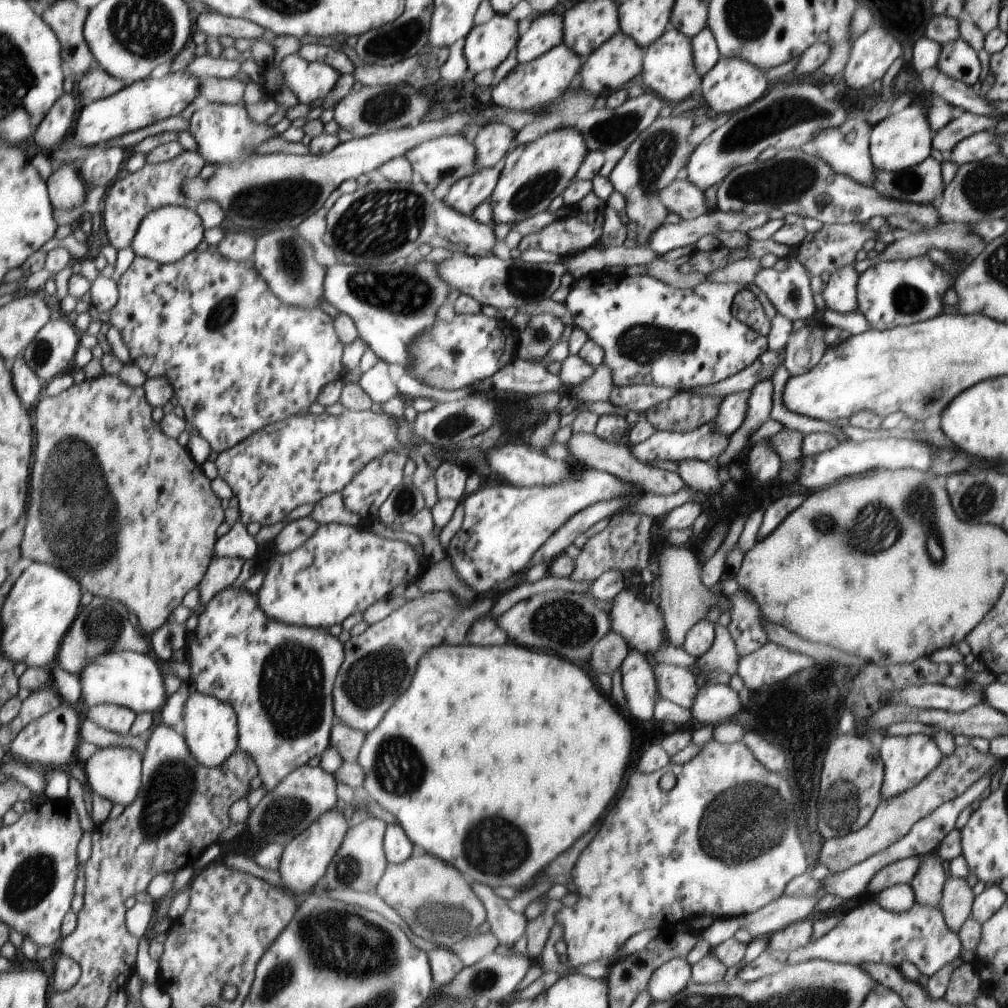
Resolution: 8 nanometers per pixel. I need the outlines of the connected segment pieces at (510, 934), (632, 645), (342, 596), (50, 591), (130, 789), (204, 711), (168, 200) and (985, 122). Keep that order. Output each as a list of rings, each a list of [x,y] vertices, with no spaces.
[[[473,883],[473,892],[480,898],[482,904],[488,909],[490,933],[497,940],[494,952],[507,954],[514,951],[515,942],[524,934],[526,918],[523,913],[509,909],[506,900],[493,894],[488,885]]]
[[[621,589],[621,592],[613,598],[610,612],[612,613],[613,632],[623,638],[628,651],[639,650],[641,654],[645,654],[649,658],[664,643],[663,630],[666,628],[664,615],[653,602],[645,602],[645,600],[639,598],[639,594],[634,595],[627,589]]]
[[[344,523],[319,525],[319,530],[295,552],[273,554],[267,562],[266,575],[262,586],[257,591],[261,610],[273,620],[281,620],[293,626],[313,626],[313,628],[331,628],[343,624],[347,616],[363,612],[373,602],[385,597],[395,584],[411,584],[423,572],[425,557],[416,550],[411,550],[406,542],[388,540],[382,536],[360,529],[358,526]]]
[[[33,563],[15,582],[1,616],[4,634],[1,636],[1,652],[11,662],[23,662],[28,668],[44,668],[53,676],[53,685],[67,704],[75,706],[83,698],[83,686],[77,675],[63,670],[59,660],[61,644],[68,635],[77,616],[80,615],[84,588],[81,581],[52,564]]]
[[[121,746],[100,747],[95,754],[81,764],[87,783],[94,793],[111,800],[113,804],[131,806],[144,786],[144,755],[137,748],[121,748]]]
[[[195,690],[183,706],[184,737],[201,764],[209,768],[221,766],[239,749],[239,721],[232,704]]]
[[[185,150],[183,154],[159,164],[145,164],[134,173],[129,173],[123,180],[115,181],[106,193],[104,199],[104,211],[101,214],[105,233],[109,244],[118,251],[132,248],[133,238],[139,230],[140,224],[144,222],[153,211],[169,205],[189,205],[183,192],[183,184],[191,178],[200,176],[205,168],[206,160],[199,152]]]
[[[962,111],[933,136],[933,148],[941,153],[944,160],[947,160],[951,156],[951,150],[955,148],[955,144],[959,144],[961,140],[965,140],[976,132],[993,129],[997,122],[999,120]]]

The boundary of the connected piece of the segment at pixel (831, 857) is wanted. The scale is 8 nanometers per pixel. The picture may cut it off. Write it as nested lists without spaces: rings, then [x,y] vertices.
[[[970,744],[955,746],[955,750],[951,754],[941,756],[936,770],[932,771],[923,782],[891,799],[881,800],[879,806],[873,811],[872,818],[863,828],[849,832],[845,836],[839,836],[839,838],[824,840],[818,855],[818,862],[827,868],[829,874],[834,874],[884,851],[896,840],[907,835],[920,819],[931,814],[940,804],[963,795],[976,780],[989,772],[995,761],[996,757],[992,753],[977,752],[977,749]]]

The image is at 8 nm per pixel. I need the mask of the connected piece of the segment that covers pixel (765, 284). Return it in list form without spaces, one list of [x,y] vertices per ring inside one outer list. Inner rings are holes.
[[[789,246],[785,260],[787,267],[783,271],[771,267],[759,270],[753,278],[753,287],[758,292],[764,290],[777,312],[788,321],[801,320],[806,324],[817,311],[809,289],[808,272],[797,260],[795,246]]]

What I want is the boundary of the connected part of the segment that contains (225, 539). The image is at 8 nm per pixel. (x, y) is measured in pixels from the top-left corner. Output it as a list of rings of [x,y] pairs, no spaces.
[[[241,518],[235,526],[227,528],[225,534],[217,541],[216,556],[247,560],[252,559],[255,554],[257,554],[257,542],[247,532]]]

